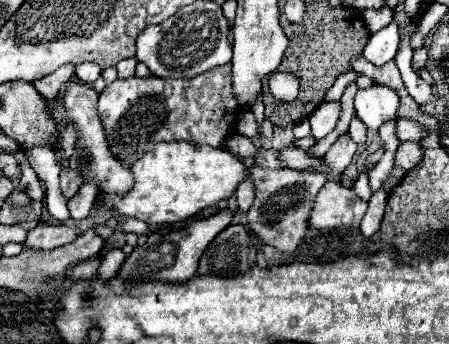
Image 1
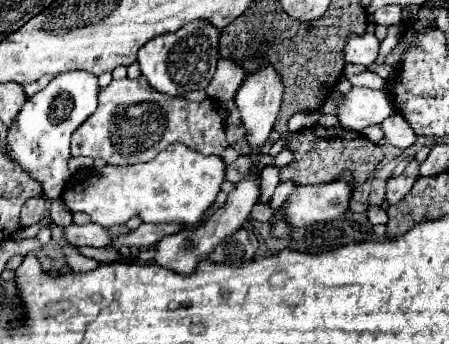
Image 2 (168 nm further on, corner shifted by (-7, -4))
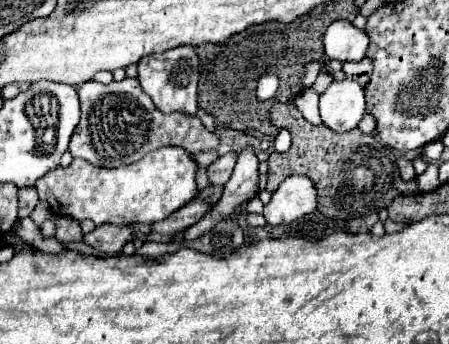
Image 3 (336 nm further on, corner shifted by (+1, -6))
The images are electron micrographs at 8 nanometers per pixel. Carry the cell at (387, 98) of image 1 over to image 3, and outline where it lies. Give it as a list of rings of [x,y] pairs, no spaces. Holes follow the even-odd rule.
[[[348,78],[342,82],[334,80],[320,94],[320,116],[322,122],[336,132],[356,128],[366,116],[364,88]]]

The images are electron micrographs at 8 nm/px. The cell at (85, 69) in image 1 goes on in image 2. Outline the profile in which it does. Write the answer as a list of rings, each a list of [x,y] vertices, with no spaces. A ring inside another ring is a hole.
[[[68,72],[56,76],[46,88],[38,90],[32,98],[26,100],[14,122],[8,126],[8,136],[4,144],[4,154],[18,162],[24,172],[34,178],[46,198],[56,200],[62,194],[64,184],[68,182],[70,170],[70,138],[76,128],[94,114],[98,96],[98,78],[88,72]]]

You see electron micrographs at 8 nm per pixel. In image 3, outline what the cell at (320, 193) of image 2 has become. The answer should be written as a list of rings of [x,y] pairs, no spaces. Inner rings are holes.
[[[288,176],[280,188],[272,194],[272,200],[268,206],[264,206],[264,218],[268,220],[268,224],[272,226],[280,226],[280,224],[290,224],[306,214],[312,214],[318,208],[318,194],[316,194],[316,186],[310,178],[306,176]]]

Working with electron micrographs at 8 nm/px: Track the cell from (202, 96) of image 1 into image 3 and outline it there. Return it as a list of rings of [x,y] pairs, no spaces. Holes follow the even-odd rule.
[[[126,78],[122,82],[98,84],[94,80],[78,86],[82,118],[70,140],[70,154],[74,158],[84,158],[96,166],[118,168],[124,164],[138,162],[148,152],[162,146],[182,146],[190,154],[216,150],[220,138],[208,132],[196,116],[190,114],[164,114],[154,108],[152,100],[142,92],[136,78]]]

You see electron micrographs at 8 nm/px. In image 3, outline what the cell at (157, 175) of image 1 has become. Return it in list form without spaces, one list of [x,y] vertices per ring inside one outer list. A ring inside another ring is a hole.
[[[168,146],[146,154],[140,162],[118,166],[118,168],[100,168],[74,158],[70,166],[56,168],[36,182],[38,196],[48,200],[52,210],[62,216],[72,216],[74,220],[90,218],[96,226],[100,224],[154,224],[182,206],[190,204],[196,194],[196,160],[186,150],[178,146]],[[58,202],[58,204],[56,204]]]

